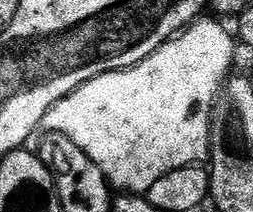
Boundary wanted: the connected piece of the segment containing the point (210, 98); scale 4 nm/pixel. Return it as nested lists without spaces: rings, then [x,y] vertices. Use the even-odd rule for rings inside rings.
[[[205,16],[198,21],[192,22],[180,34],[164,42],[158,50],[151,52],[151,56],[147,56],[131,69],[108,70],[106,74],[95,76],[91,80],[84,82],[79,88],[75,88],[75,92],[71,92],[63,100],[59,100],[59,104],[55,104],[49,109],[47,116],[43,116],[41,130],[45,134],[62,134],[71,140],[75,140],[75,144],[79,144],[79,148],[83,148],[83,152],[87,152],[87,156],[91,156],[93,163],[103,172],[103,176],[109,182],[110,187],[138,196],[148,195],[151,184],[155,184],[155,180],[163,180],[163,176],[167,176],[167,172],[175,172],[179,168],[187,168],[188,166],[204,163],[211,154],[211,139],[213,138],[213,127],[215,125],[215,107],[218,105],[219,95],[222,93],[223,87],[230,77],[231,71],[229,69],[233,66],[234,38],[232,33],[229,35],[220,26],[220,24],[222,25],[220,21],[214,20],[212,17],[209,17],[209,19],[208,17]]]

